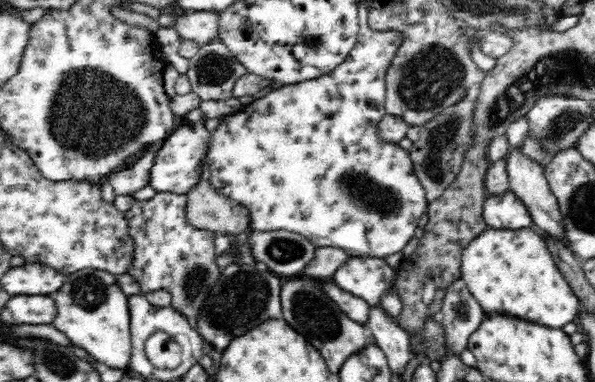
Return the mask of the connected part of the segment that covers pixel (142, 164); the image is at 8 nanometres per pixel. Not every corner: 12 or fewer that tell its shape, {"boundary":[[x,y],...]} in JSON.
{"boundary":[[144,151],[130,168],[112,172],[116,195],[150,186],[156,153]]}

